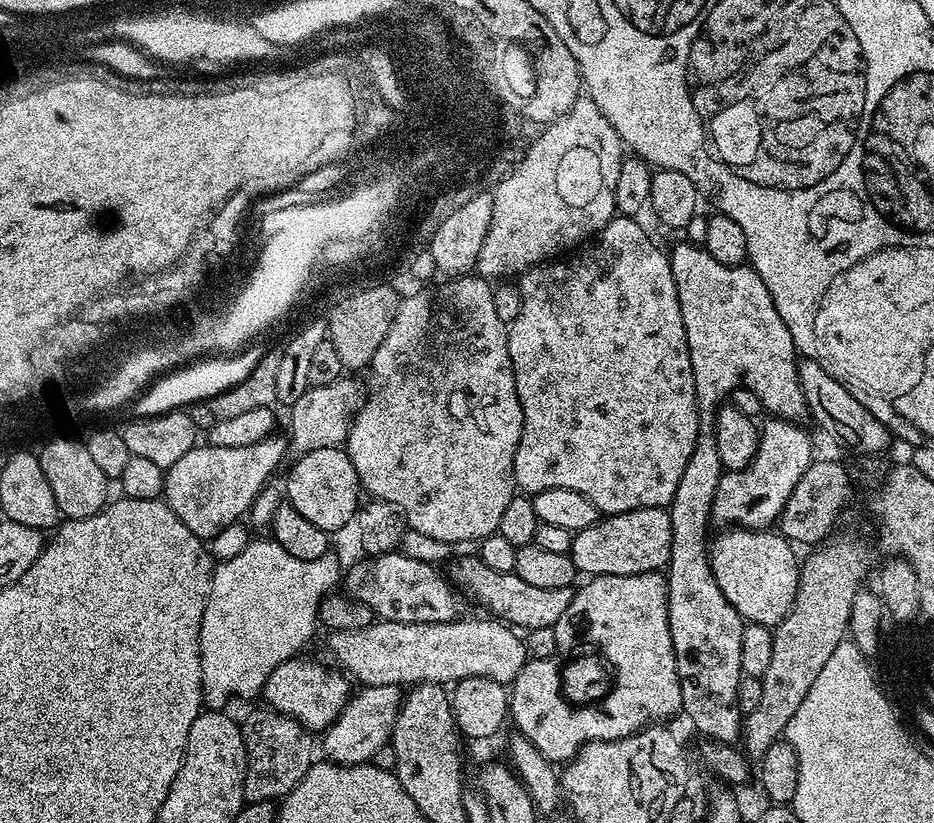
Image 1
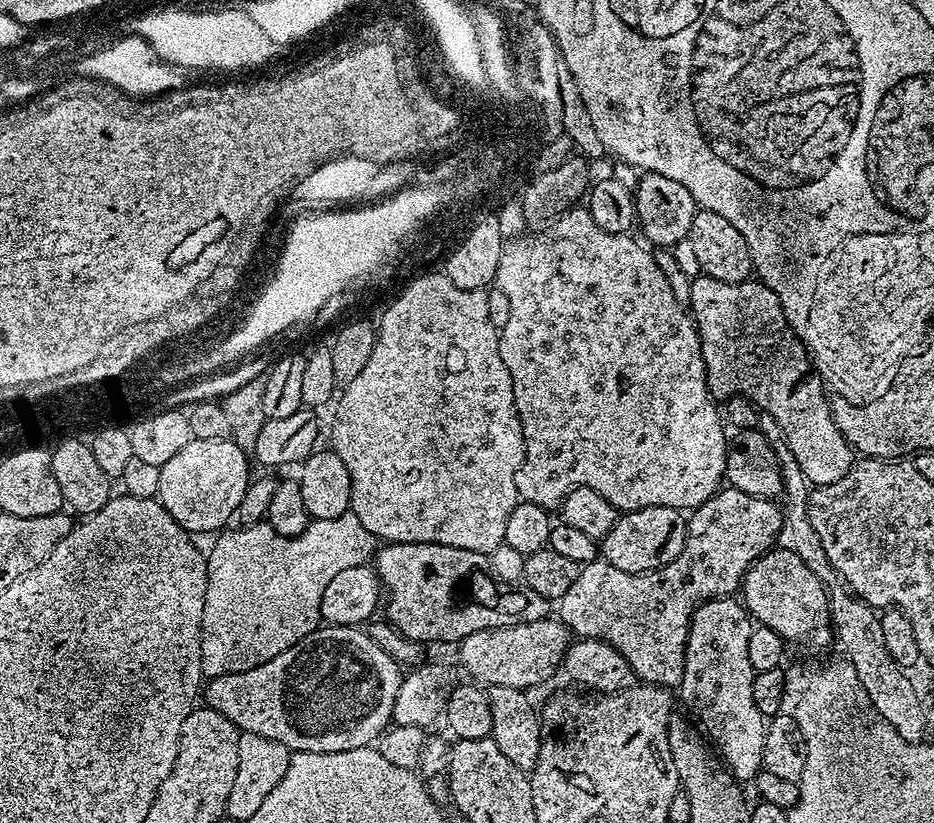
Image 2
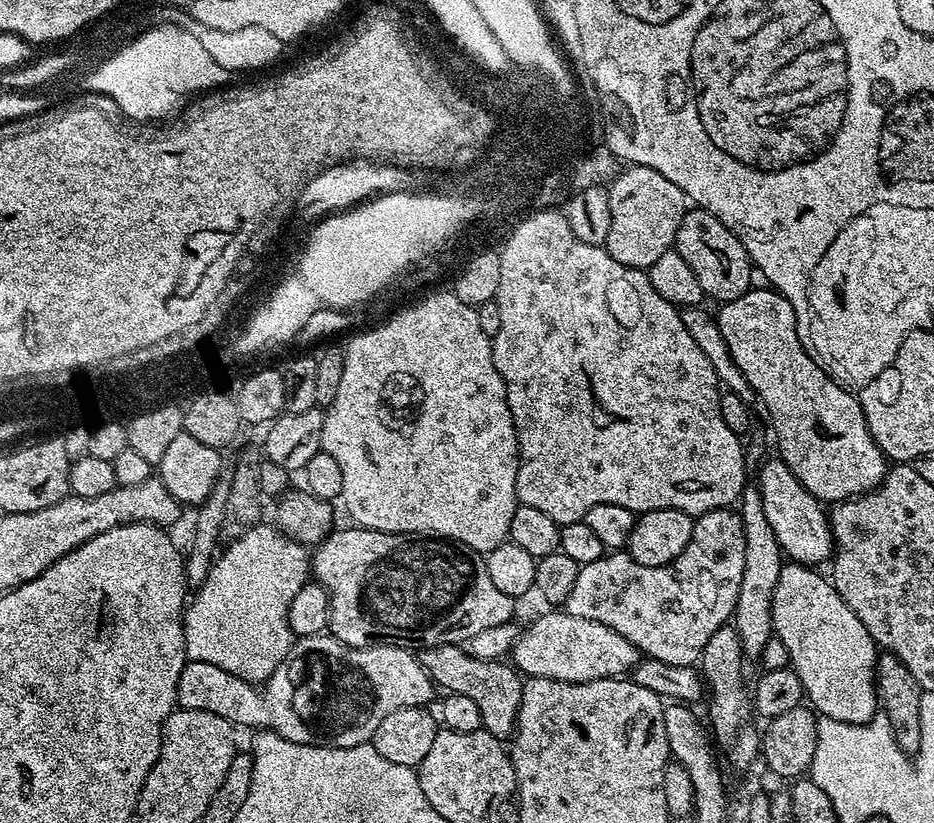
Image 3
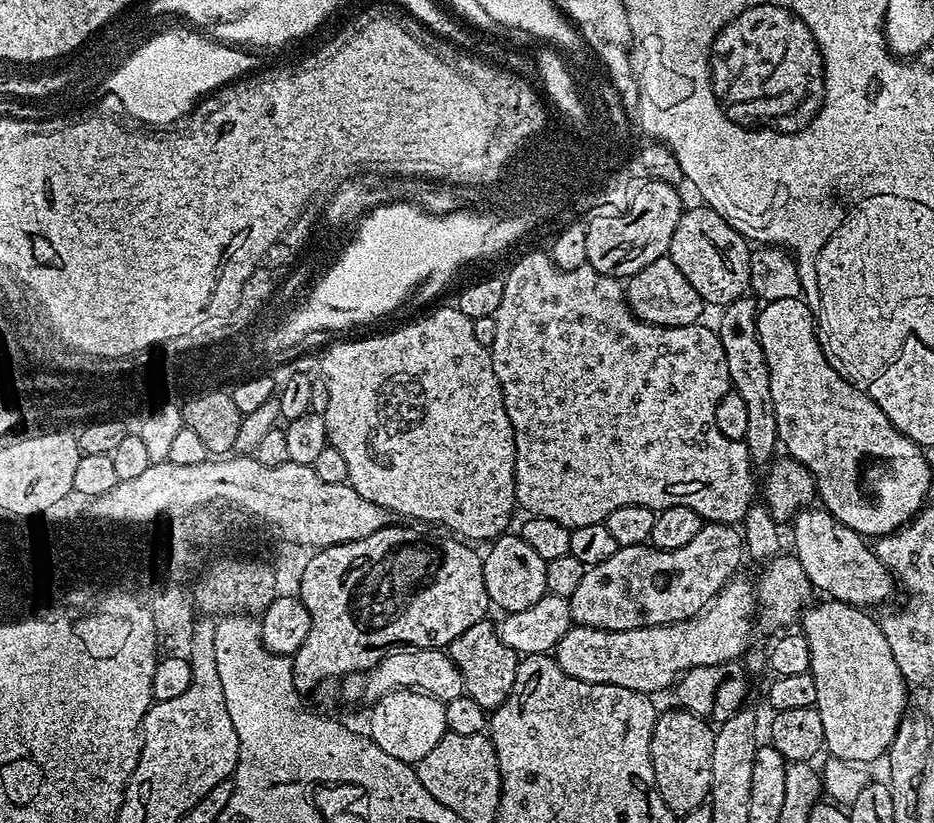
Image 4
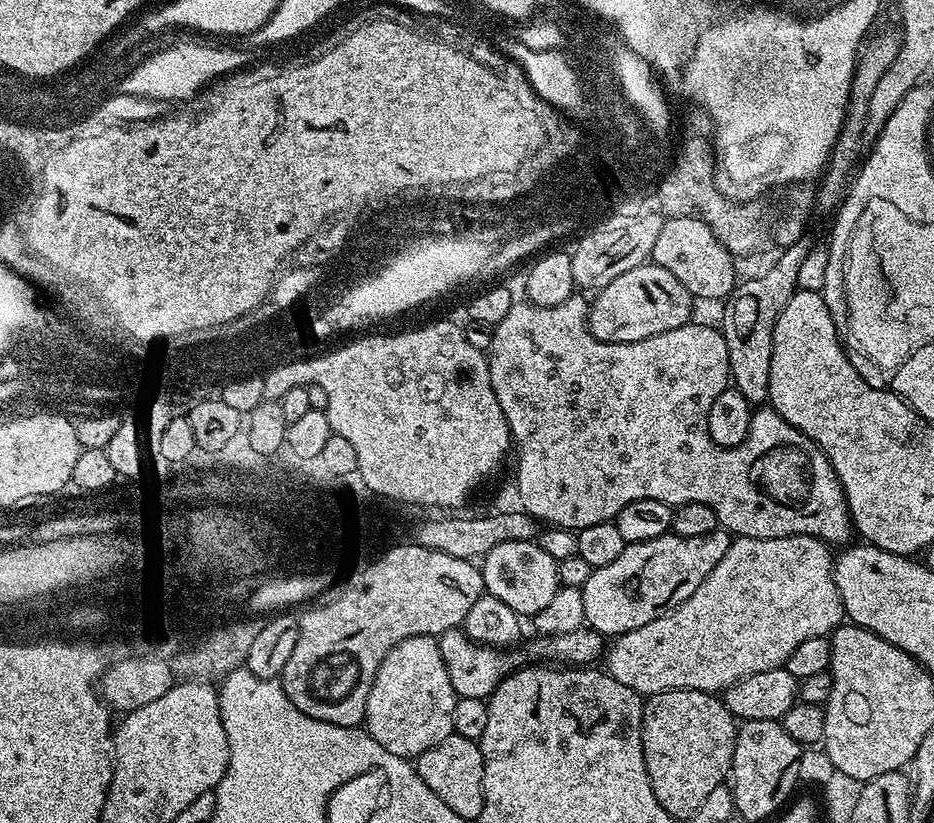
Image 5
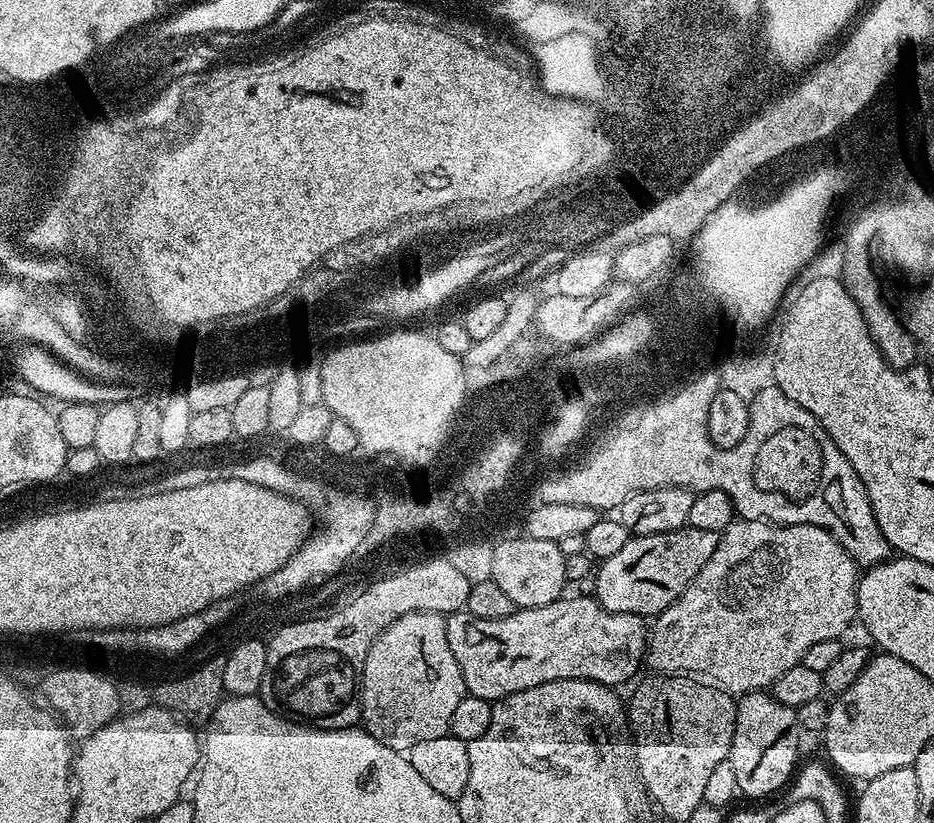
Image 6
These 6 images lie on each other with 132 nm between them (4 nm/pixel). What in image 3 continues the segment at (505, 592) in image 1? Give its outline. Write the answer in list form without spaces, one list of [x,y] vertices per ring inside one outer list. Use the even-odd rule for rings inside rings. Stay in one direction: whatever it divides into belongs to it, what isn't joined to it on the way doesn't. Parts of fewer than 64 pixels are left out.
[[[347,527],[341,532],[329,532],[310,558],[310,572],[315,583],[328,592],[328,628],[331,635],[346,646],[365,648],[377,642],[420,648],[463,645],[482,630],[516,616],[517,601],[495,588],[490,574],[486,574],[486,562],[481,553],[443,538]]]

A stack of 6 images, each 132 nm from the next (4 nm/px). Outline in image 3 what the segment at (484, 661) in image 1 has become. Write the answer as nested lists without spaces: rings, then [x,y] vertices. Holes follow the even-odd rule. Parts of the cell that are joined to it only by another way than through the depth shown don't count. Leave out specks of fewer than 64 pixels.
[[[548,610],[528,629],[519,633],[513,645],[510,660],[525,677],[554,678],[571,684],[581,684],[591,680],[610,680],[631,673],[640,663],[642,653],[622,634],[590,622],[590,618],[578,618],[567,610]]]

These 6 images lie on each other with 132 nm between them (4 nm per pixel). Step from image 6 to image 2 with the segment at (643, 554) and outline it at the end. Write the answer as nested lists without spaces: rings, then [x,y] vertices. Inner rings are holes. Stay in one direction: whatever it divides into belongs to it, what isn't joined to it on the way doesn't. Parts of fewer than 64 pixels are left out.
[[[731,486],[721,487],[687,517],[686,542],[682,546],[682,554],[678,554],[674,562],[653,572],[627,572],[618,570],[618,566],[610,566],[603,558],[597,558],[581,567],[574,586],[562,594],[558,602],[558,619],[566,625],[569,633],[577,637],[605,640],[617,648],[641,681],[658,684],[669,690],[675,689],[683,680],[688,630],[696,608],[708,600],[731,597],[735,588],[737,591],[743,585],[744,576],[752,565],[776,544],[783,516],[781,505],[775,499],[763,500]]]

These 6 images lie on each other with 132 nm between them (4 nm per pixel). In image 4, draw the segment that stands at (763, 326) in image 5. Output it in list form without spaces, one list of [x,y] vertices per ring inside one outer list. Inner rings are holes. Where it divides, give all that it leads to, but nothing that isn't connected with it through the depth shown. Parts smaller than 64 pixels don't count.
[[[751,295],[740,296],[736,301],[724,306],[719,313],[721,316],[718,333],[726,352],[731,391],[738,393],[746,401],[747,425],[743,442],[748,448],[748,457],[752,459],[753,465],[768,466],[777,455],[775,452],[776,448],[778,452],[780,435],[778,418],[774,414],[774,398],[770,394],[770,366],[766,366],[766,354],[758,338],[757,311],[757,301]]]

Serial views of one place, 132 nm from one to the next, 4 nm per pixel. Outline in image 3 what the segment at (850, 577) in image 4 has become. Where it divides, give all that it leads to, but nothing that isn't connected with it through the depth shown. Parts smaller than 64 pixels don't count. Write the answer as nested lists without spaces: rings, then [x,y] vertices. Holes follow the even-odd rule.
[[[779,458],[765,459],[759,465],[758,471],[760,471],[758,487],[762,494],[762,510],[766,510],[766,518],[770,521],[770,530],[774,530],[774,538],[778,538],[780,551],[789,561],[805,566],[820,566],[816,564],[822,563],[823,560],[824,563],[831,561],[834,555],[832,525],[825,505],[817,500],[814,494],[810,494],[806,490],[806,486],[802,486],[802,482],[798,482],[798,478],[794,478],[794,474],[785,466],[783,460]]]

